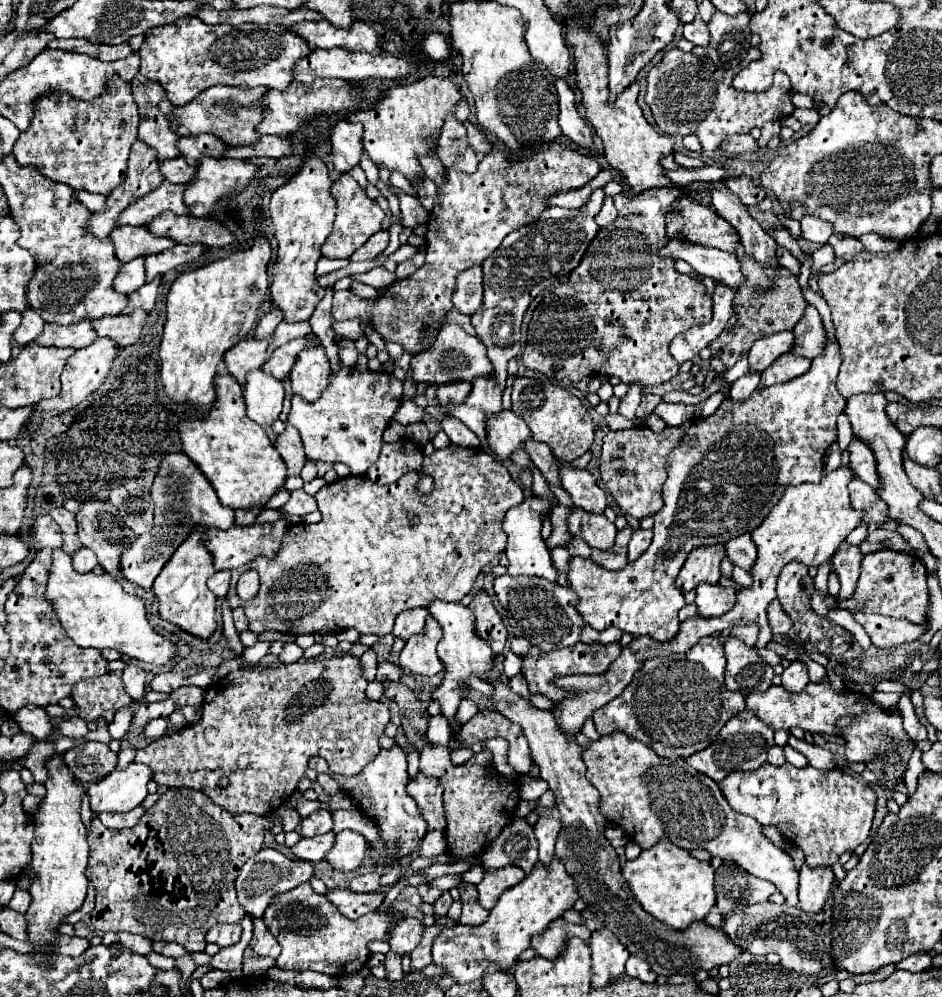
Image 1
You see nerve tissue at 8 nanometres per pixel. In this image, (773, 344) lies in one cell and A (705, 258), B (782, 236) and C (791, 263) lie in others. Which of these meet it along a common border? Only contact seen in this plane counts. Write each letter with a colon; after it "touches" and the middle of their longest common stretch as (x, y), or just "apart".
A: apart
B: apart
C: apart

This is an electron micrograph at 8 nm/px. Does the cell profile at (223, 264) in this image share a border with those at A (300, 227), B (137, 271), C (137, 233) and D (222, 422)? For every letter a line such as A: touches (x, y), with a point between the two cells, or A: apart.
A: touches (268, 289)
B: apart
C: apart
D: touches (215, 392)

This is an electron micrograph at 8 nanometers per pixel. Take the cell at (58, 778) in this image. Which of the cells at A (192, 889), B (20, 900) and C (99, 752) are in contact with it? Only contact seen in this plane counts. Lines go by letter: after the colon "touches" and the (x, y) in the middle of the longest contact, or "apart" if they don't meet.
A: touches (87, 857)
B: touches (30, 902)
C: touches (71, 772)

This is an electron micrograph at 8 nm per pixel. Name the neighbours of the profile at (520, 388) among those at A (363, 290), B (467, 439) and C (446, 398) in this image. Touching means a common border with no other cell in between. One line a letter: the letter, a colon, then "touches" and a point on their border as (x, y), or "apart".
A: apart
B: apart
C: apart

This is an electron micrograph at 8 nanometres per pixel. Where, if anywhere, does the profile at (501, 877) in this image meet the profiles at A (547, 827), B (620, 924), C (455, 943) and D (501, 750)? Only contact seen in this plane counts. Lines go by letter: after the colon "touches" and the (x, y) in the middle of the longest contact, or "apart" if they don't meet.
A: apart
B: apart
C: touches (506, 890)
D: apart

